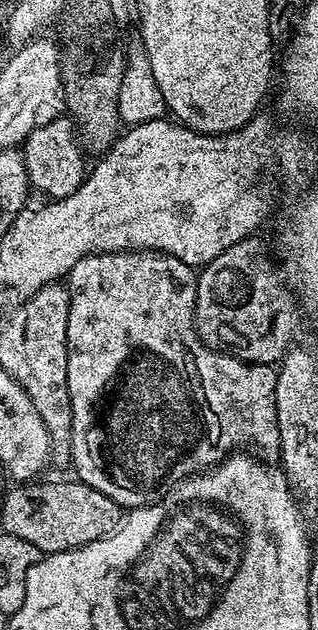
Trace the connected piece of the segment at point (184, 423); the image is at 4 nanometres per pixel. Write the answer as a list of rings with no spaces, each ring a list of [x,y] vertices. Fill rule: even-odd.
[[[104,251],[101,255],[88,255],[83,257],[83,261],[79,261],[72,269],[69,270],[67,276],[67,286],[69,288],[69,312],[67,313],[67,393],[71,393],[71,464],[77,470],[76,478],[80,482],[87,484],[88,487],[99,489],[99,493],[107,493],[107,497],[111,497],[117,503],[128,504],[129,491],[153,491],[165,479],[165,471],[185,471],[186,476],[195,475],[204,472],[206,469],[212,469],[226,458],[230,453],[236,452],[238,449],[249,447],[254,452],[260,453],[262,456],[276,456],[281,449],[279,441],[279,425],[277,424],[277,414],[275,413],[275,385],[277,384],[277,367],[267,363],[247,363],[238,359],[232,354],[224,351],[213,350],[201,343],[196,333],[193,321],[193,310],[196,305],[196,285],[198,272],[192,267],[188,267],[183,261],[179,261],[170,255],[162,255],[160,251]]]

